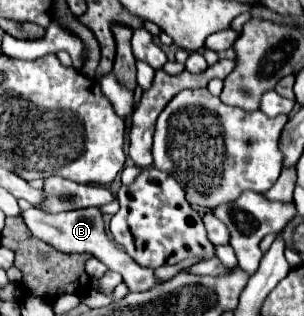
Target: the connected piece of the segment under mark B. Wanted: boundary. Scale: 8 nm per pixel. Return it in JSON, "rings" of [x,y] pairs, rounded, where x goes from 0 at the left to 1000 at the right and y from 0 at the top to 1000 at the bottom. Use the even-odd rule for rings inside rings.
{"rings":[[[326,658],[234,665],[234,671],[201,671],[181,684],[135,677],[128,665],[82,665],[69,677],[76,677],[82,709],[102,722],[102,734],[122,753],[135,753],[141,766],[168,772],[174,785],[188,785],[201,797],[286,797],[286,804],[326,816],[359,854],[378,854],[405,873],[405,892],[424,905],[431,924],[477,924],[477,918],[497,918],[516,899],[530,899],[523,880],[503,880],[510,867],[497,848],[470,848],[470,842],[444,835],[444,823],[431,823],[431,810],[418,810],[411,794],[345,741],[345,703],[339,703],[339,677]]]}

